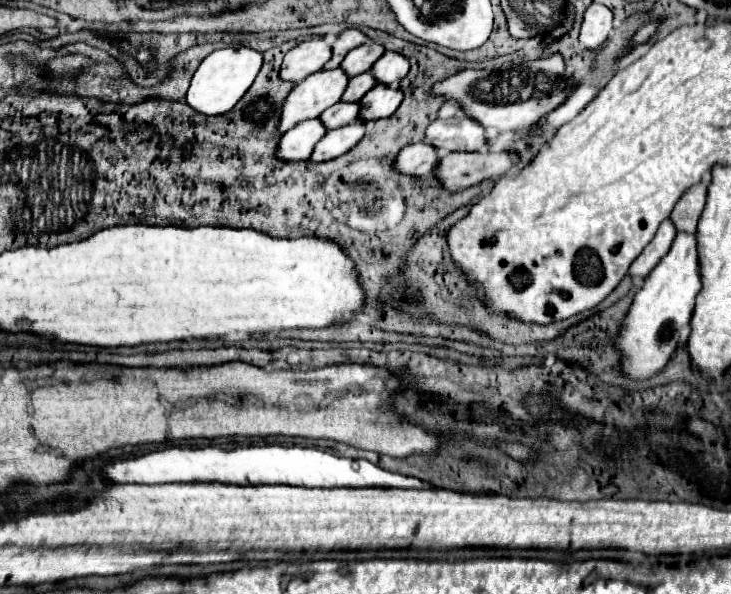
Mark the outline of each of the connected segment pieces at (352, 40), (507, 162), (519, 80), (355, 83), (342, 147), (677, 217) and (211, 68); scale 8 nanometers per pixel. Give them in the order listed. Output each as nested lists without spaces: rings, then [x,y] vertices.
[[[345,29],[337,37],[337,41],[333,43],[333,55],[323,65],[323,69],[335,69],[335,67],[339,67],[339,63],[343,61],[343,55],[347,55],[347,51],[351,51],[351,49],[363,45],[363,43],[367,43],[367,37],[359,29]]]
[[[447,153],[433,175],[449,191],[459,193],[485,179],[499,179],[511,169],[513,153]]]
[[[551,55],[547,59],[537,59],[531,63],[521,63],[517,67],[511,69],[497,69],[497,71],[489,71],[489,69],[461,69],[453,75],[443,77],[441,81],[431,85],[431,95],[441,97],[441,99],[453,99],[459,103],[461,111],[471,117],[473,121],[481,123],[483,127],[495,127],[497,131],[505,133],[505,131],[513,131],[513,133],[531,133],[539,127],[541,117],[545,117],[549,111],[553,111],[557,105],[561,105],[573,91],[573,85],[569,83],[567,77],[563,77],[565,73],[565,63],[561,59],[561,55]]]
[[[363,73],[363,75],[357,75],[357,77],[351,77],[349,83],[347,83],[347,89],[341,97],[341,101],[345,103],[357,103],[365,93],[367,89],[371,89],[375,85],[375,79],[371,79],[371,73]]]
[[[355,121],[347,127],[339,127],[335,131],[327,131],[323,135],[323,139],[315,145],[309,161],[329,161],[329,159],[335,159],[343,153],[347,153],[361,137],[363,137],[363,131],[365,131],[365,123],[363,121]]]
[[[699,183],[699,185],[691,187],[691,191],[687,191],[687,195],[683,195],[683,199],[679,199],[679,203],[675,205],[675,209],[671,213],[671,223],[675,225],[677,233],[679,231],[695,233],[697,221],[705,207],[705,197],[707,197],[707,185]]]
[[[225,47],[209,53],[199,69],[195,71],[191,85],[187,89],[187,105],[203,115],[223,115],[233,109],[233,105],[245,95],[245,91],[251,87],[255,75],[259,73],[259,67],[263,63],[263,53],[253,51],[249,47]]]

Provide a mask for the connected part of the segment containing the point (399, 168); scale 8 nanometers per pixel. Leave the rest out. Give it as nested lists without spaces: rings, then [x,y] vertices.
[[[413,143],[413,145],[403,147],[397,153],[393,167],[401,175],[425,177],[431,173],[431,167],[435,167],[435,163],[437,163],[437,155],[435,155],[435,149],[431,145]]]

